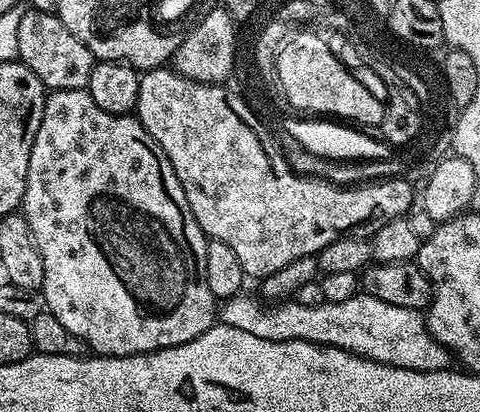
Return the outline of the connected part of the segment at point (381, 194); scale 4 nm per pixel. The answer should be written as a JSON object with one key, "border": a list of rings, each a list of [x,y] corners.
{"border":[[[172,67],[151,69],[141,77],[135,116],[141,126],[149,132],[151,139],[155,139],[155,143],[159,143],[159,147],[163,147],[167,159],[171,159],[171,167],[183,187],[183,195],[187,195],[187,203],[191,207],[191,215],[195,215],[195,223],[199,223],[206,238],[219,243],[227,243],[227,247],[231,247],[231,251],[235,251],[239,263],[243,263],[246,278],[264,279],[270,277],[272,273],[287,267],[287,263],[291,263],[295,259],[312,257],[320,253],[323,247],[327,247],[327,243],[340,237],[372,238],[373,234],[379,231],[379,227],[391,223],[396,217],[405,217],[408,214],[408,209],[413,205],[413,189],[407,182],[399,181],[401,179],[382,179],[376,183],[360,183],[354,184],[352,187],[342,187],[330,184],[326,180],[314,179],[312,176],[302,176],[300,173],[294,172],[290,163],[285,159],[278,138],[273,133],[269,134],[268,127],[253,114],[252,107],[239,94],[232,93],[231,90],[225,88],[229,87],[221,83],[212,85],[195,79],[187,79]]]}

